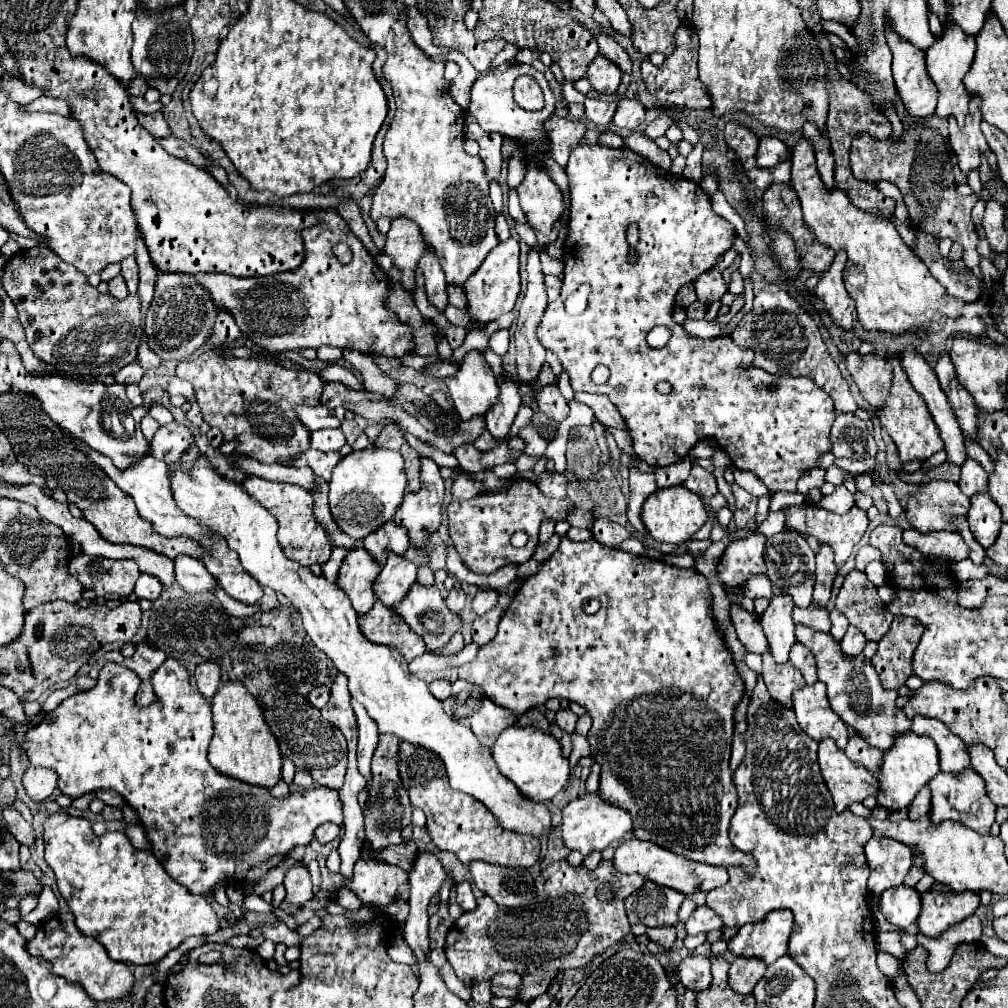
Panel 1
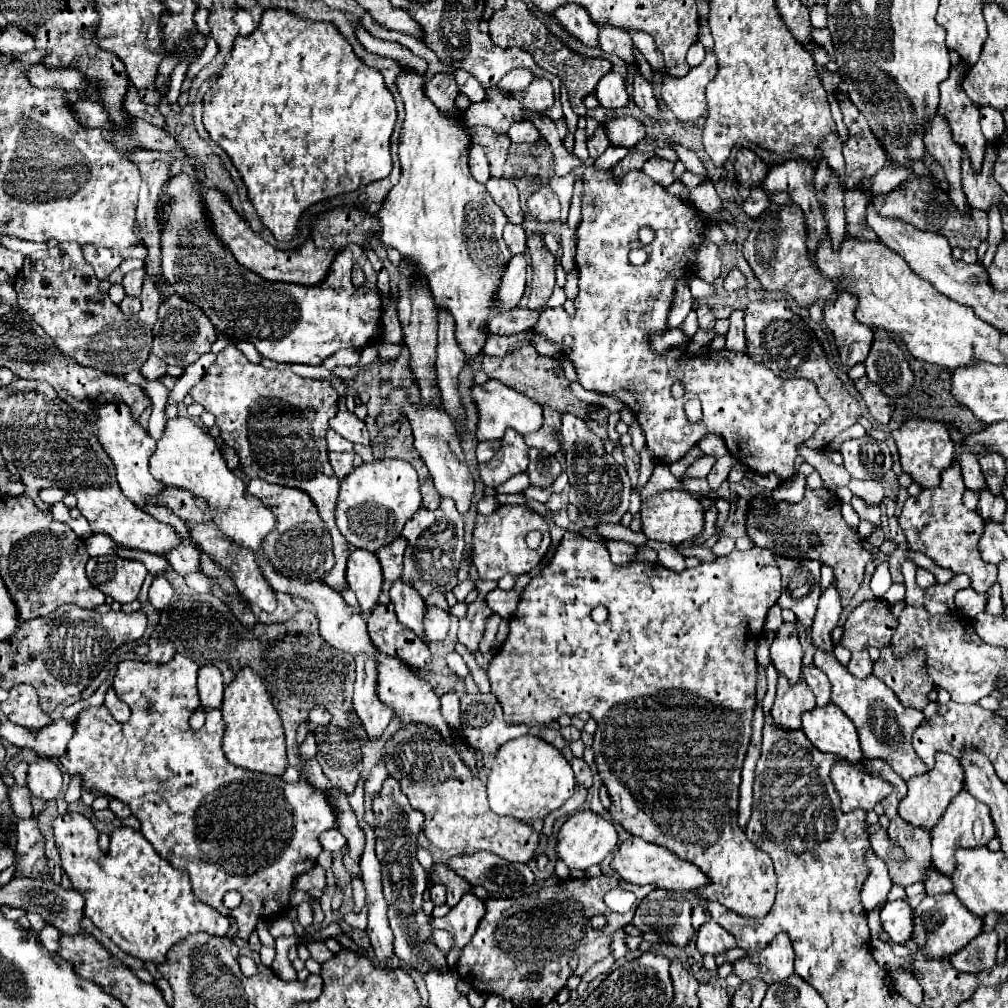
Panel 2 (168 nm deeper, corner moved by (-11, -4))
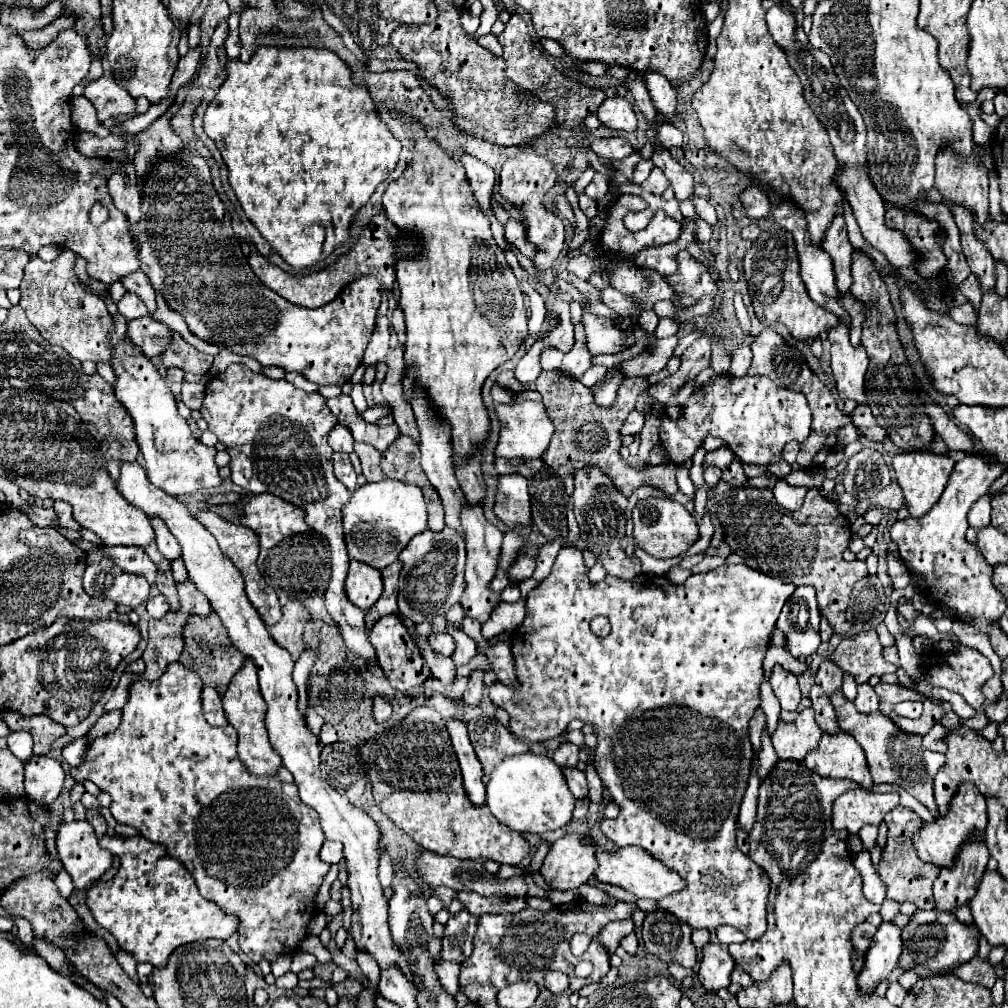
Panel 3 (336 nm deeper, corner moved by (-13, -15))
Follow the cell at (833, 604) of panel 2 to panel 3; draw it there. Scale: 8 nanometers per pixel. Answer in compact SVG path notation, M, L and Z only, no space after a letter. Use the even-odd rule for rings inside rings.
M822 660L818 672L816 672L816 684L820 684L824 688L824 692L830 696L834 690L838 690L842 686L842 670L830 660Z

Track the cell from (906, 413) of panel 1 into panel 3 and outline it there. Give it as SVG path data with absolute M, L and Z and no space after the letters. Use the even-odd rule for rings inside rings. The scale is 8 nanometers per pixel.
M912 450L912 452L894 454L892 466L896 472L896 480L904 492L904 500L906 500L910 516L920 518L938 502L954 464L956 460L950 454L934 454L928 450Z

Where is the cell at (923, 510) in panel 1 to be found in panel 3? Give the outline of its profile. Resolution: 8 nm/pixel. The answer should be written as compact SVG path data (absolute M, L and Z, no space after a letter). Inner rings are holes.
M966 454L956 462L942 498L934 508L920 518L906 516L890 528L890 538L896 540L900 556L926 578L926 590L938 606L948 606L958 612L960 620L986 632L990 620L998 620L1006 608L1006 598L992 584L992 566L984 560L976 544L966 540L968 510L984 494L992 482L1006 470L1002 462L986 460L982 454Z

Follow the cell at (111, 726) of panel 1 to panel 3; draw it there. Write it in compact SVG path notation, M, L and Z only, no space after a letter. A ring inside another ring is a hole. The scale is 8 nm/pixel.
M180 662L168 664L166 672L158 680L154 680L154 682L148 682L148 680L136 680L136 682L132 682L132 686L128 688L128 702L122 708L122 722L120 722L118 730L114 730L114 732L110 732L106 736L94 738L88 744L84 762L80 766L72 766L70 768L70 776L76 782L90 780L102 792L110 794L112 796L110 812L116 818L116 822L130 824L130 826L138 828L144 838L148 838L154 844L164 846L168 856L172 856L178 862L182 862L186 866L186 870L194 876L200 894L206 900L210 900L214 904L220 904L220 908L224 908L226 914L234 914L240 920L238 934L240 934L240 948L242 948L242 952L252 962L258 962L260 958L266 958L266 960L272 962L276 954L290 954L290 952L294 952L298 948L298 942L306 936L306 924L316 914L314 896L318 894L318 888L322 884L324 874L330 870L330 864L322 862L320 856L318 856L322 844L324 844L324 832L320 828L320 820L316 816L316 810L310 808L308 804L304 804L298 798L296 784L286 784L286 782L280 782L278 778L270 778L270 776L268 778L260 778L260 776L248 774L248 770L240 764L240 758L236 754L236 742L238 742L236 730L230 724L220 726L220 728L214 728L214 726L210 726L204 720L202 708L200 708L200 692L202 692L202 686L204 684L202 684L200 676L196 676L194 670L184 668Z

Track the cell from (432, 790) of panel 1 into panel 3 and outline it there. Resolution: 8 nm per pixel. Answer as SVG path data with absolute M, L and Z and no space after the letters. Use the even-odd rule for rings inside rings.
M420 706L400 724L360 744L360 754L374 786L374 802L398 828L434 854L468 860L484 858L518 866L530 854L526 838L520 832L504 828L488 812L486 804L476 806L468 800L444 724L436 710Z

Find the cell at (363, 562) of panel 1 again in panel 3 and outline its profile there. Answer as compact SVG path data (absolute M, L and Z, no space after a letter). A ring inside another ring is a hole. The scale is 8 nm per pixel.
M352 560L348 576L346 576L346 592L348 592L348 600L352 600L352 604L356 604L360 610L368 612L382 594L380 570Z

